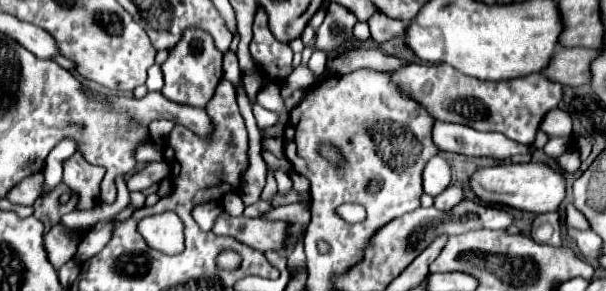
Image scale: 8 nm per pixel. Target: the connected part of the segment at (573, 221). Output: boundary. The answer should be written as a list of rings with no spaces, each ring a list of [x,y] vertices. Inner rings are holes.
[[[568,205],[568,207],[566,207],[566,225],[568,225],[568,227],[574,227],[574,229],[582,229],[582,231],[590,229],[588,219],[586,219],[574,205]]]

